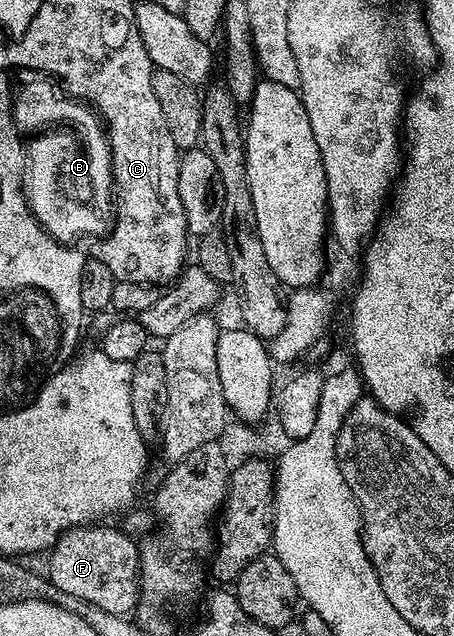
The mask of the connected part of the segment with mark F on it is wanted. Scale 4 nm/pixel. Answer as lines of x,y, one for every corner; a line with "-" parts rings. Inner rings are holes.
104,526
70,528
57,537
48,556
47,579
59,592
93,604
115,616
128,616
140,596
140,549
127,532

